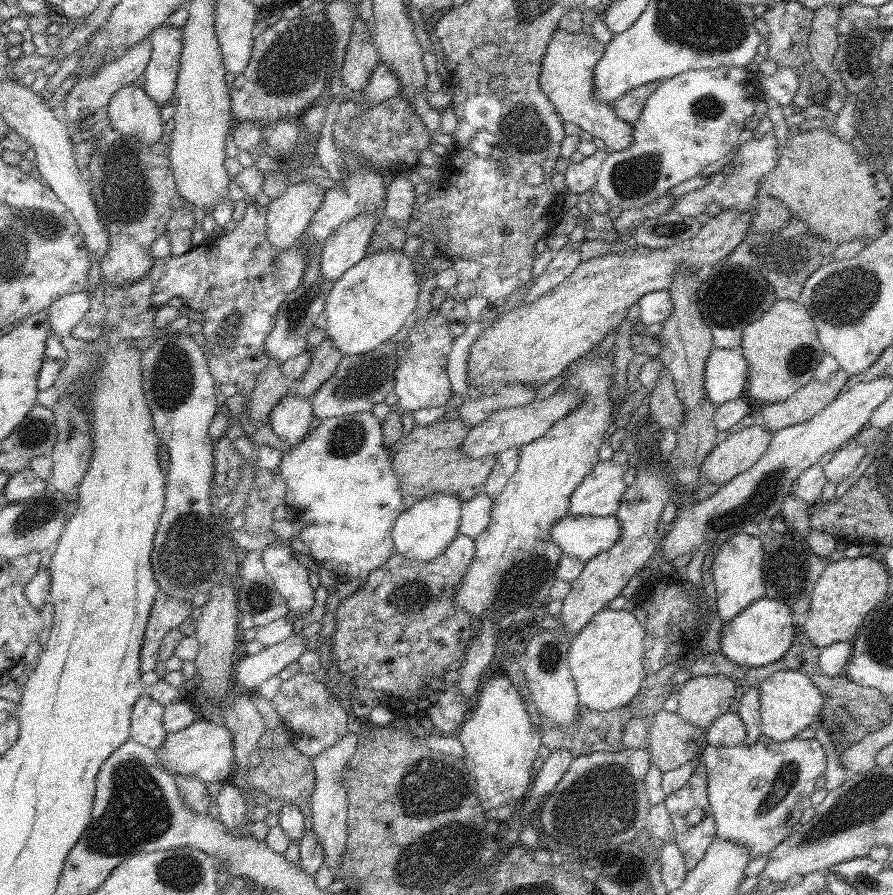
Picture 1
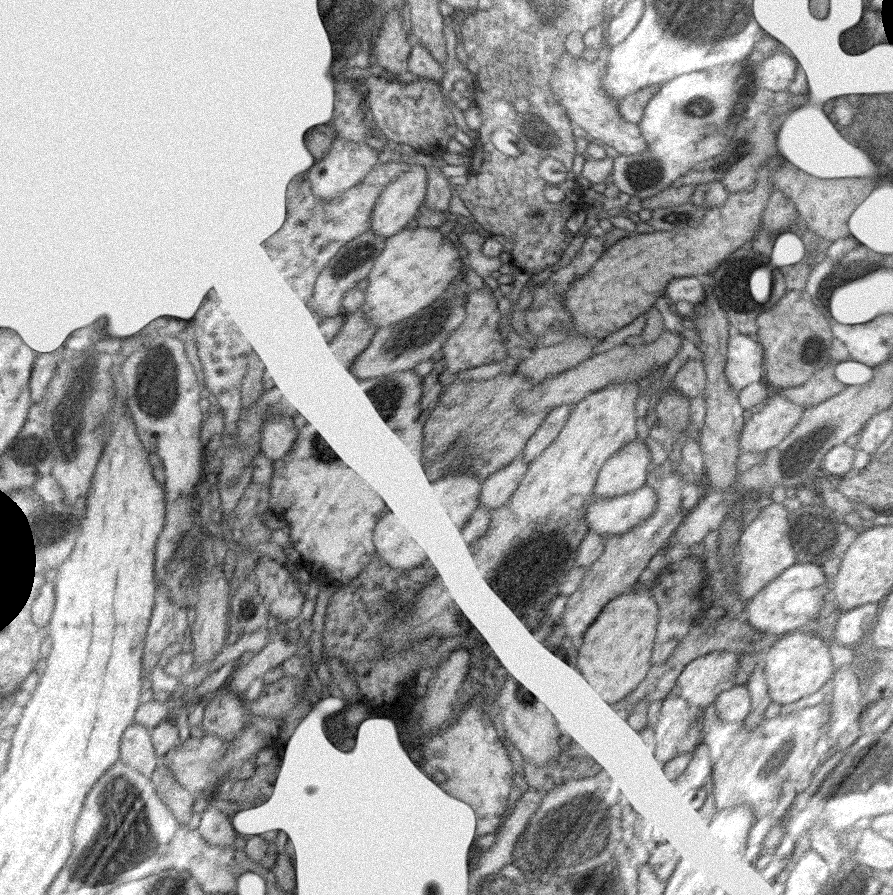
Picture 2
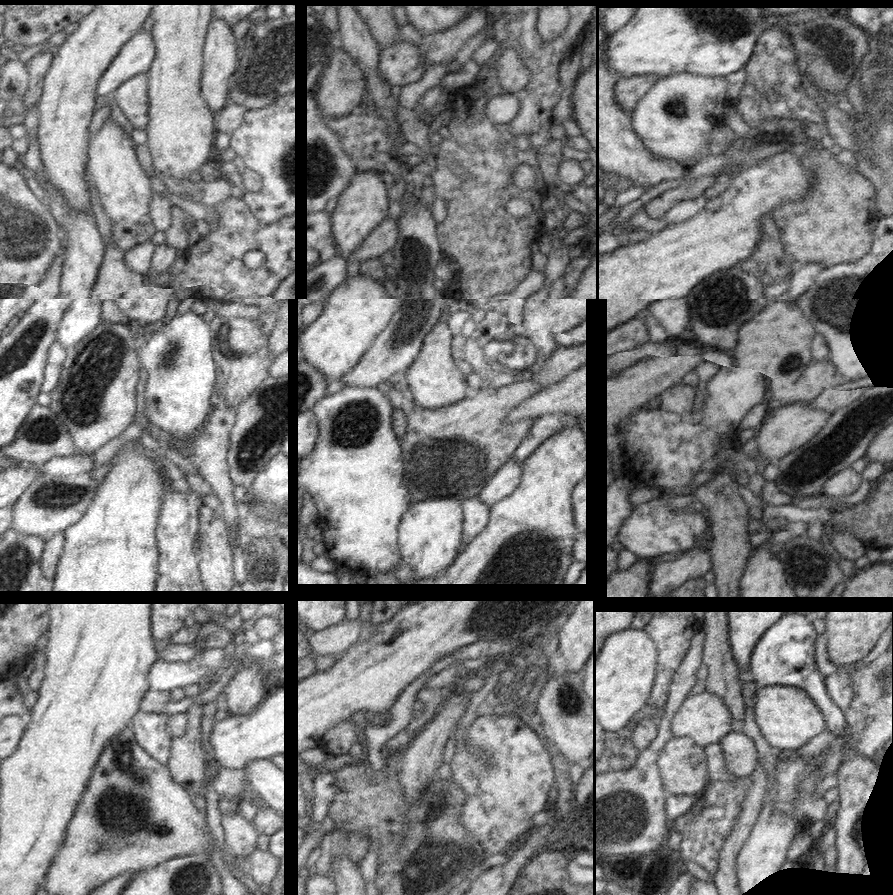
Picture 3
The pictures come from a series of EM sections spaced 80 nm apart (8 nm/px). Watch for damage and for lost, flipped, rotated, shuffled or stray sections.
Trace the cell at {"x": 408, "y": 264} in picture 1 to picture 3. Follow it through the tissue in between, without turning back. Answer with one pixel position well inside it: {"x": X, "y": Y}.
{"x": 363, "y": 302}

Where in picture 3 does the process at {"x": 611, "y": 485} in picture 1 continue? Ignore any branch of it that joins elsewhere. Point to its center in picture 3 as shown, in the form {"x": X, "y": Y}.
{"x": 611, "y": 507}

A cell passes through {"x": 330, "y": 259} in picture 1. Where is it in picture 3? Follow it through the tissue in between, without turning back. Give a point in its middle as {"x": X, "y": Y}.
{"x": 364, "y": 203}

